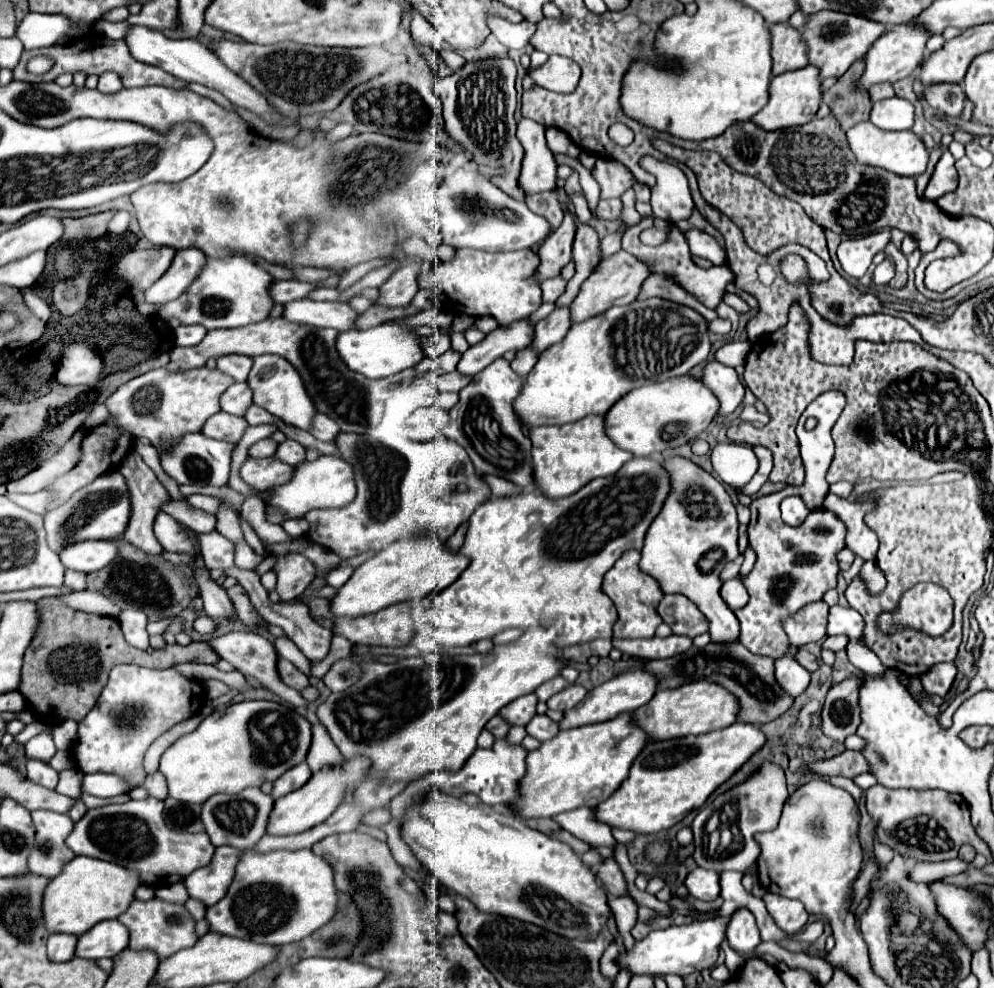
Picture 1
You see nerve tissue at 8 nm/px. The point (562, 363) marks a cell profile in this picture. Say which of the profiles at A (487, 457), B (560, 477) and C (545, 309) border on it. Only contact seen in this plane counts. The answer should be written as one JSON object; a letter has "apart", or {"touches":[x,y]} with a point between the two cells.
{"A":{"touches":[513,408]},"B":{"touches":[565,422]},"C":"apart"}

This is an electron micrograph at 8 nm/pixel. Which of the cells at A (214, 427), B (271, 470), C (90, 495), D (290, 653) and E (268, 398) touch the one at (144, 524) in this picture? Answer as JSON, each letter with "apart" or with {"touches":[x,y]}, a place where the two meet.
{"A":"apart","B":"apart","C":{"touches":[131,499]},"D":"apart","E":"apart"}

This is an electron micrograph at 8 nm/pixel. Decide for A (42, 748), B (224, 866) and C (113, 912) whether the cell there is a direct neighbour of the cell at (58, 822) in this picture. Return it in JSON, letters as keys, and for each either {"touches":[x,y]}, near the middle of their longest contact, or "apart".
{"A":"apart","B":"apart","C":{"touches":[61,868]}}

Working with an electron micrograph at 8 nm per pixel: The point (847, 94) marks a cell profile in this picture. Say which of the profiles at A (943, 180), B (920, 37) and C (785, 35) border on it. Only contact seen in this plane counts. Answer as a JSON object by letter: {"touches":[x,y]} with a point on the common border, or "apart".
{"A":"apart","B":{"touches":[860,76]},"C":"apart"}

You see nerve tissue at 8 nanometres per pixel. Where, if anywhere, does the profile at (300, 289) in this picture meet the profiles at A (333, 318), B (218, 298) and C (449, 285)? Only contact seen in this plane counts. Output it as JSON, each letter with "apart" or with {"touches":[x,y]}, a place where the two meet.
{"A":{"touches":[296,299]},"B":{"touches":[269,294]},"C":"apart"}

